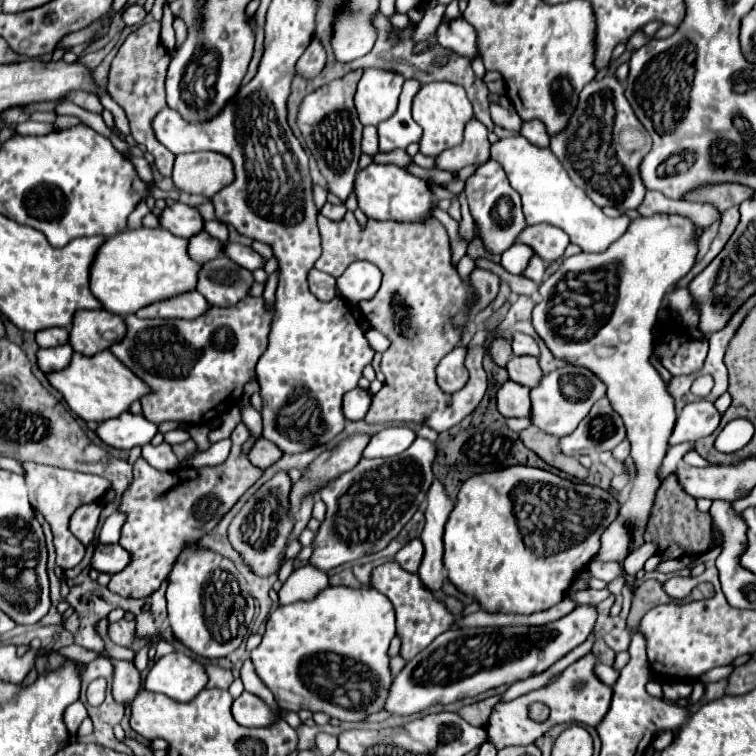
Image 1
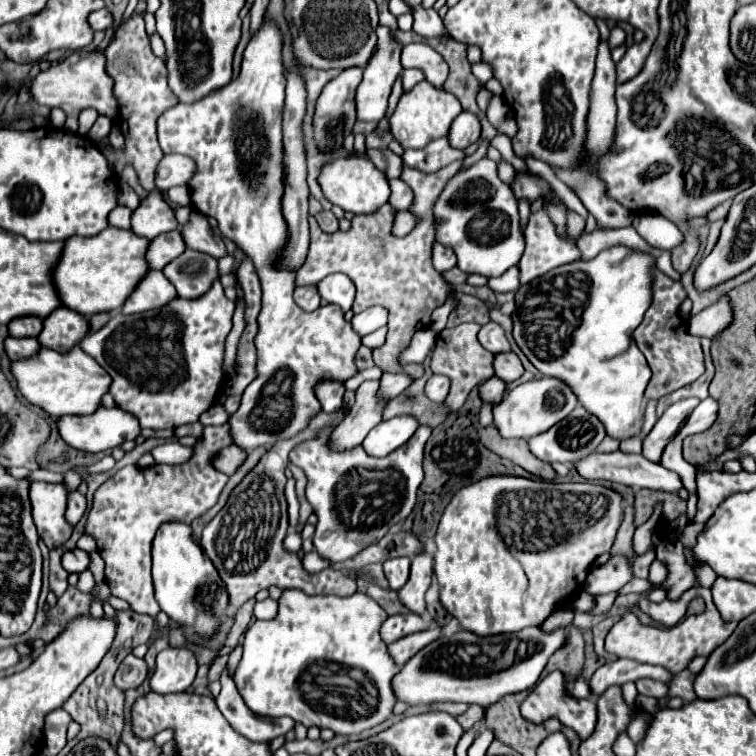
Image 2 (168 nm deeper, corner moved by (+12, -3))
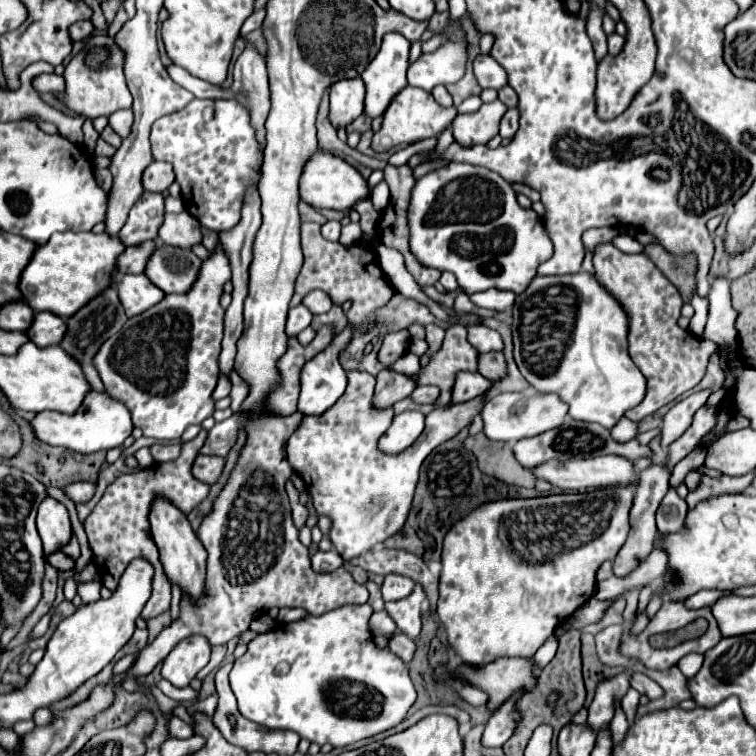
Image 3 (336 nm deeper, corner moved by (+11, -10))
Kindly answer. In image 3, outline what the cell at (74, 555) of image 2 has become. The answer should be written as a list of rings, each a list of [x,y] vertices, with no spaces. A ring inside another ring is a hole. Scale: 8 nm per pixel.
[[[61,550],[53,552],[51,556],[47,556],[47,562],[49,562],[53,568],[57,568],[57,570],[73,570],[73,568],[75,568],[75,560],[69,558],[67,554],[63,554]]]

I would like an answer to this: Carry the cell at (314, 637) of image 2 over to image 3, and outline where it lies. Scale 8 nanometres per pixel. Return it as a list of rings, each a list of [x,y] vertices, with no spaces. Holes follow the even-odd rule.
[[[347,604],[347,606],[341,606],[341,608],[335,608],[323,616],[311,616],[307,614],[305,618],[297,620],[297,622],[289,622],[289,624],[277,624],[275,628],[271,628],[269,632],[263,632],[263,634],[257,634],[249,644],[247,644],[247,652],[235,660],[235,666],[231,670],[231,688],[233,688],[233,694],[239,702],[239,712],[253,720],[255,724],[261,724],[265,728],[271,728],[271,730],[293,730],[297,732],[301,738],[307,738],[311,742],[317,742],[319,746],[323,744],[333,744],[335,748],[345,748],[353,742],[359,742],[363,738],[369,738],[369,736],[375,736],[379,732],[385,732],[393,726],[397,726],[399,722],[403,722],[403,718],[407,716],[411,704],[415,702],[415,688],[411,684],[411,678],[409,678],[409,672],[407,672],[407,666],[403,664],[401,658],[397,658],[391,650],[381,650],[377,648],[377,644],[373,642],[373,634],[371,634],[371,628],[369,628],[369,618],[373,614],[373,608],[369,604]]]

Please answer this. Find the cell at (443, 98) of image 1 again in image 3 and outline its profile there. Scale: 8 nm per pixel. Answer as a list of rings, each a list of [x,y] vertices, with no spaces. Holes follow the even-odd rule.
[[[405,86],[405,90],[401,90],[401,94],[397,94],[397,98],[389,104],[389,110],[385,110],[387,114],[383,116],[383,126],[379,132],[375,132],[373,136],[373,150],[375,152],[383,152],[389,150],[393,146],[399,144],[415,144],[427,138],[437,138],[443,130],[447,130],[453,122],[453,118],[457,116],[457,108],[443,108],[435,102],[435,98],[431,96],[431,92],[425,92],[421,88],[411,88]]]

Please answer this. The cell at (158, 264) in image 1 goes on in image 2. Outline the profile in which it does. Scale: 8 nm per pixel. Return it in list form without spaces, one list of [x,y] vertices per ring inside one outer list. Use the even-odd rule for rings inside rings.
[[[106,227],[96,237],[74,235],[66,239],[64,251],[52,269],[52,281],[56,283],[60,303],[80,315],[118,311],[148,271],[148,263],[144,263],[146,249],[148,239],[118,227]]]

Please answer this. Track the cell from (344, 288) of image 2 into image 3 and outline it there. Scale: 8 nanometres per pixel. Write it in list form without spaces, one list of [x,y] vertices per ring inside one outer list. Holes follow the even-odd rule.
[[[315,290],[315,292],[309,292],[303,300],[303,304],[313,312],[313,314],[323,314],[323,312],[329,312],[333,308],[333,300],[329,294],[321,292],[321,290]]]

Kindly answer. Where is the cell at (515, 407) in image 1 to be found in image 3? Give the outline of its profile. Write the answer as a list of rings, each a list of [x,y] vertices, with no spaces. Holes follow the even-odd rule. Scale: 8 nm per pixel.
[[[461,372],[453,386],[453,402],[469,402],[485,394],[485,390],[489,390],[491,386],[493,382],[489,382],[479,372]]]

